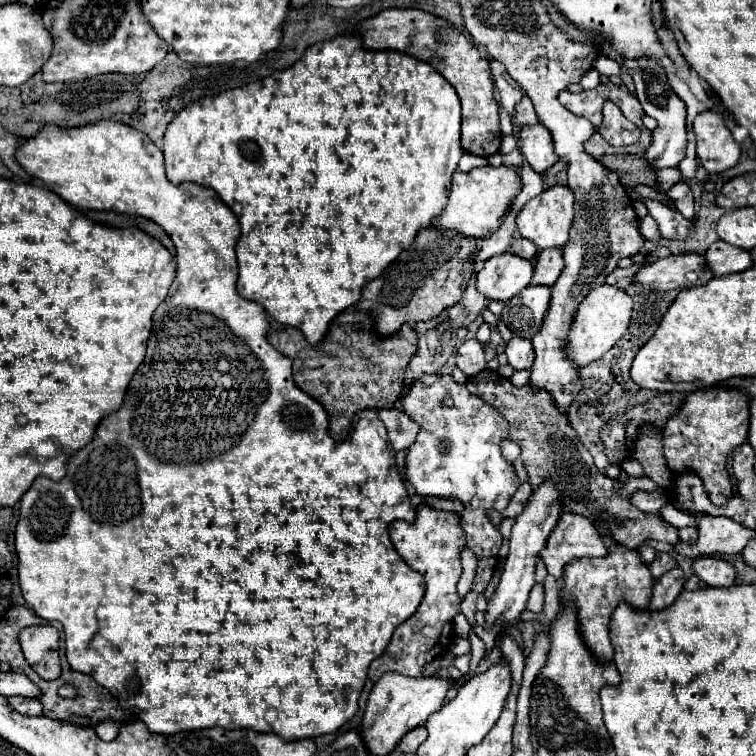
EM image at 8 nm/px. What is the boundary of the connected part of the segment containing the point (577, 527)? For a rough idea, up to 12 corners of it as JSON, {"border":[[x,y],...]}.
{"border":[[563,512],[539,554],[561,578],[573,558],[605,556],[591,520]]}

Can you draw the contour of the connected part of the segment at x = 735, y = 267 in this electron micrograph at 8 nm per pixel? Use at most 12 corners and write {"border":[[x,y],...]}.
{"border":[[723,240],[705,252],[713,276],[725,276],[751,268],[749,252]]}

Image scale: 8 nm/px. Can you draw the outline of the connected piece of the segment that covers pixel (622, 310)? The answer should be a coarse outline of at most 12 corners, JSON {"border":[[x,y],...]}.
{"border":[[597,286],[573,316],[563,354],[577,368],[625,334],[633,300]]}

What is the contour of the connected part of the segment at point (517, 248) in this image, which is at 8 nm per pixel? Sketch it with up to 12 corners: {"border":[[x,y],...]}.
{"border":[[515,236],[511,252],[533,260],[537,250],[535,244]]}

